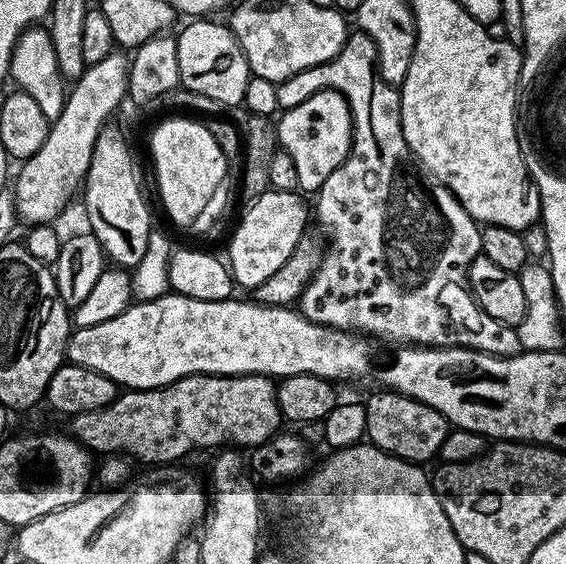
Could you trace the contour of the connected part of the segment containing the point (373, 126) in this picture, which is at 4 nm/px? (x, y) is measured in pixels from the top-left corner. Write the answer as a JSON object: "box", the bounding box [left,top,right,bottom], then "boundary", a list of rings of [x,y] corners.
{"box":[277,29,523,358],"boundary":[[[359,29],[354,30],[349,38],[345,40],[343,49],[331,61],[323,61],[319,65],[311,65],[311,69],[303,69],[291,77],[287,77],[281,83],[277,84],[277,93],[279,95],[279,108],[281,111],[291,109],[307,97],[311,97],[320,91],[337,91],[347,101],[349,112],[353,118],[354,132],[359,133],[359,137],[354,138],[353,147],[349,151],[347,160],[347,169],[337,171],[331,177],[327,177],[323,188],[323,195],[329,198],[329,203],[321,203],[317,207],[317,223],[321,226],[323,234],[329,238],[329,247],[324,248],[321,256],[321,264],[316,273],[311,277],[311,281],[303,289],[299,300],[299,311],[305,315],[311,322],[318,323],[321,326],[333,327],[335,330],[360,333],[362,336],[370,337],[374,335],[377,339],[386,339],[389,343],[399,343],[398,345],[416,344],[423,347],[466,347],[469,350],[479,350],[485,354],[497,355],[499,358],[511,358],[523,351],[519,337],[514,328],[507,326],[506,323],[495,321],[495,317],[487,317],[487,313],[481,311],[481,307],[473,299],[473,294],[469,292],[467,286],[467,272],[471,261],[481,255],[481,227],[476,219],[472,219],[463,209],[459,200],[450,193],[445,184],[434,179],[432,175],[426,173],[415,162],[412,154],[396,155],[393,151],[385,151],[383,144],[377,140],[377,130],[389,119],[389,111],[385,107],[377,107],[373,111],[373,90],[379,87],[379,76],[377,74],[377,50],[371,37]]]}

